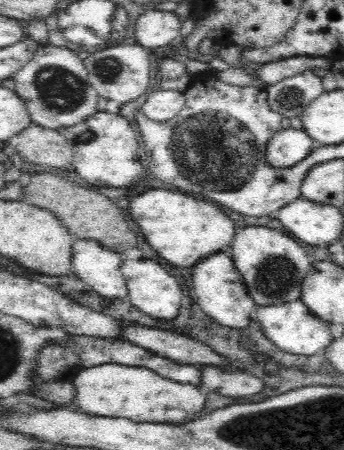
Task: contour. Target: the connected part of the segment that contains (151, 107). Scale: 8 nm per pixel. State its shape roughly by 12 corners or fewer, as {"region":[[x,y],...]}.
{"region":[[181,92],[147,96],[143,114],[152,122],[173,120],[185,107]]}

